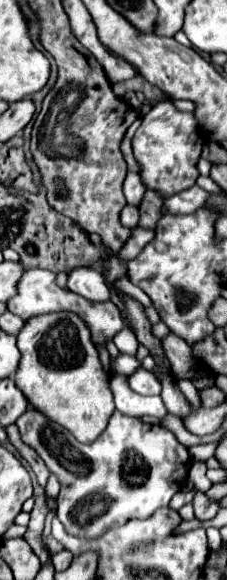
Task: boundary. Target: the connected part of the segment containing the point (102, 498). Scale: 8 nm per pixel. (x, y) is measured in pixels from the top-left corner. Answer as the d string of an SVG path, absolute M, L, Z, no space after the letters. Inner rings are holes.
M28 407L16 425L22 441L32 447L50 473L58 477L62 491L62 525L76 537L100 537L104 531L120 527L128 519L146 519L156 509L168 507L192 465L188 449L172 431L142 423L120 411L112 415L108 429L90 445L78 443L70 431L50 421L34 407ZM118 469L122 469L122 477L118 477ZM154 469L158 481L148 481L148 473ZM178 469L184 469L184 479L176 479L176 475L182 475Z

